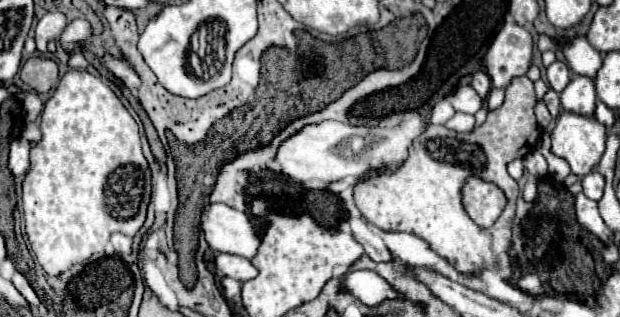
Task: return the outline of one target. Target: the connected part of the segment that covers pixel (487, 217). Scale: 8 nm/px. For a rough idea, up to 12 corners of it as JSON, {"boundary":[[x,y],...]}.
{"boundary":[[476,176],[462,196],[468,216],[490,228],[506,206],[502,190]]}

